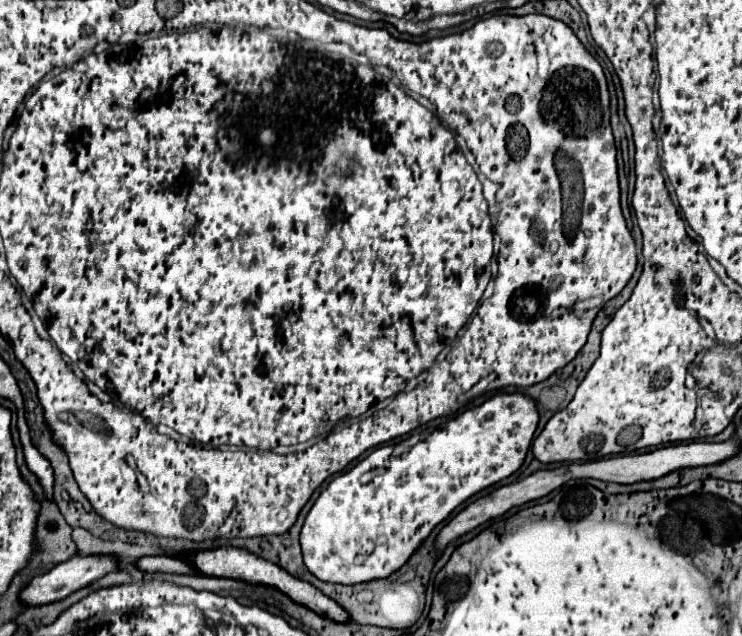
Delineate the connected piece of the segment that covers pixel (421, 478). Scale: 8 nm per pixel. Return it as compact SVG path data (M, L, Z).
M520 392L494 394L484 404L450 418L444 428L436 428L428 436L414 434L398 444L376 448L360 464L346 474L336 476L320 492L300 532L304 566L318 580L344 586L392 576L462 502L508 478L522 466L538 422L540 416L534 398Z

